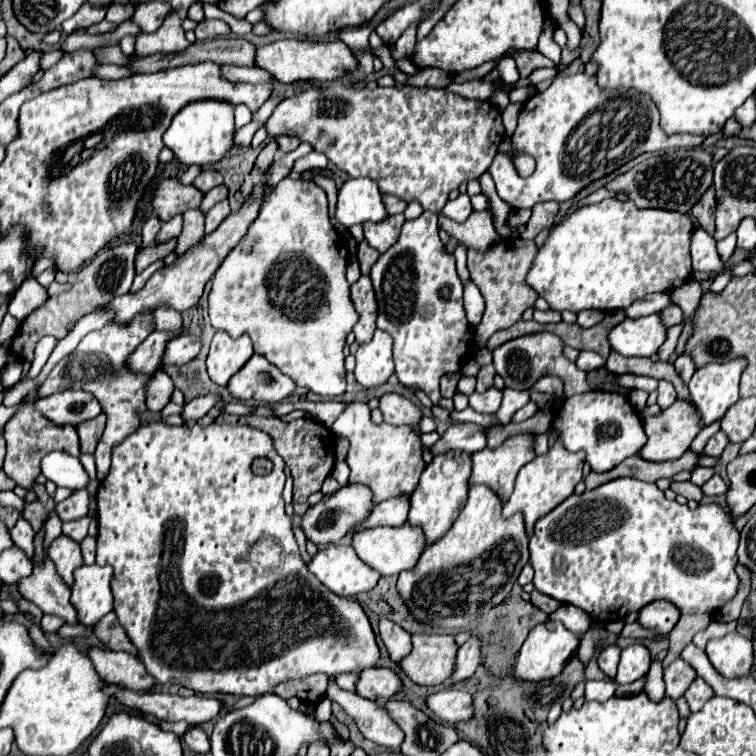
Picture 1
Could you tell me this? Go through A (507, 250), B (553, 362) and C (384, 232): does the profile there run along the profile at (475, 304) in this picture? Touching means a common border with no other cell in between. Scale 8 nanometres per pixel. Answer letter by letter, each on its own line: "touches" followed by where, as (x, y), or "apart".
A: touches (483, 299)
B: apart
C: apart

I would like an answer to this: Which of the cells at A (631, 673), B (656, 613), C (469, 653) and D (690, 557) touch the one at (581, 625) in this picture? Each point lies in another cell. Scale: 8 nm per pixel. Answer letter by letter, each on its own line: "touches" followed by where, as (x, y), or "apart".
A: apart
B: apart
C: apart
D: touches (580, 608)

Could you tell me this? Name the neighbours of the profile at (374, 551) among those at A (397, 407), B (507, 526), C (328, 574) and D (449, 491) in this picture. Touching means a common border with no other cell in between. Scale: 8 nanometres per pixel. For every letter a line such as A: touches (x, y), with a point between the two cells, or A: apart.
A: apart
B: touches (415, 564)
C: touches (364, 561)
D: touches (420, 528)

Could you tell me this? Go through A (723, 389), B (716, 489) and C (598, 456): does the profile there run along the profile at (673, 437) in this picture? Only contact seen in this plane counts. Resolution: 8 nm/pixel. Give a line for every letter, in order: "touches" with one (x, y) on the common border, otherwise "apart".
A: touches (699, 414)
B: apart
C: touches (645, 435)

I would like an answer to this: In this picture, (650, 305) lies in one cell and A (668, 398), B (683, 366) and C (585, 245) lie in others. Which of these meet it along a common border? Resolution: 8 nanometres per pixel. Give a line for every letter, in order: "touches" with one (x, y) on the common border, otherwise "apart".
A: apart
B: apart
C: touches (643, 297)

